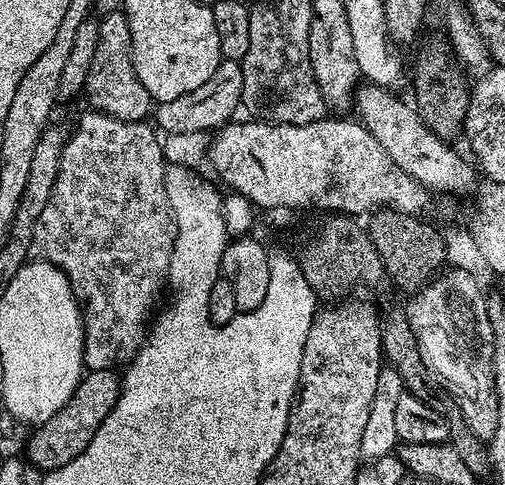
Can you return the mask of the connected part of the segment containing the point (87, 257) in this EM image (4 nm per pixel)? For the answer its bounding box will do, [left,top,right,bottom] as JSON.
[33,110,177,372]

